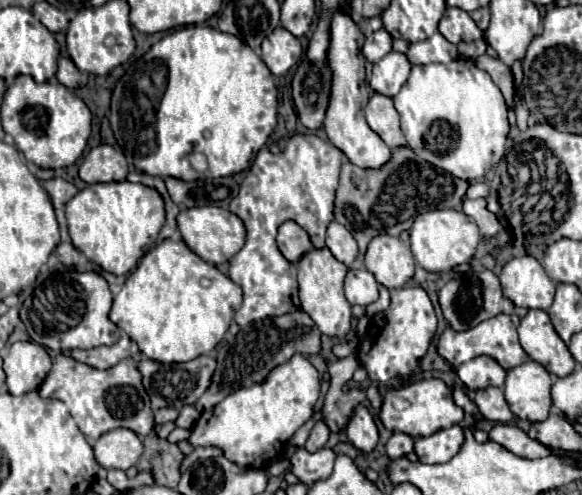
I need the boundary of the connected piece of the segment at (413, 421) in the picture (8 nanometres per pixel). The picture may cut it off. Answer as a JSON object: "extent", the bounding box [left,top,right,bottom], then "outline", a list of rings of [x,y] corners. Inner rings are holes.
{"extent":[378,378,464,438],"outline":[[[432,378],[432,380],[420,380],[412,386],[390,390],[384,396],[384,404],[382,404],[382,410],[378,416],[384,422],[386,430],[404,432],[412,438],[418,438],[418,436],[430,436],[438,430],[460,424],[464,418],[464,410],[454,404],[452,390],[442,380]]]}

